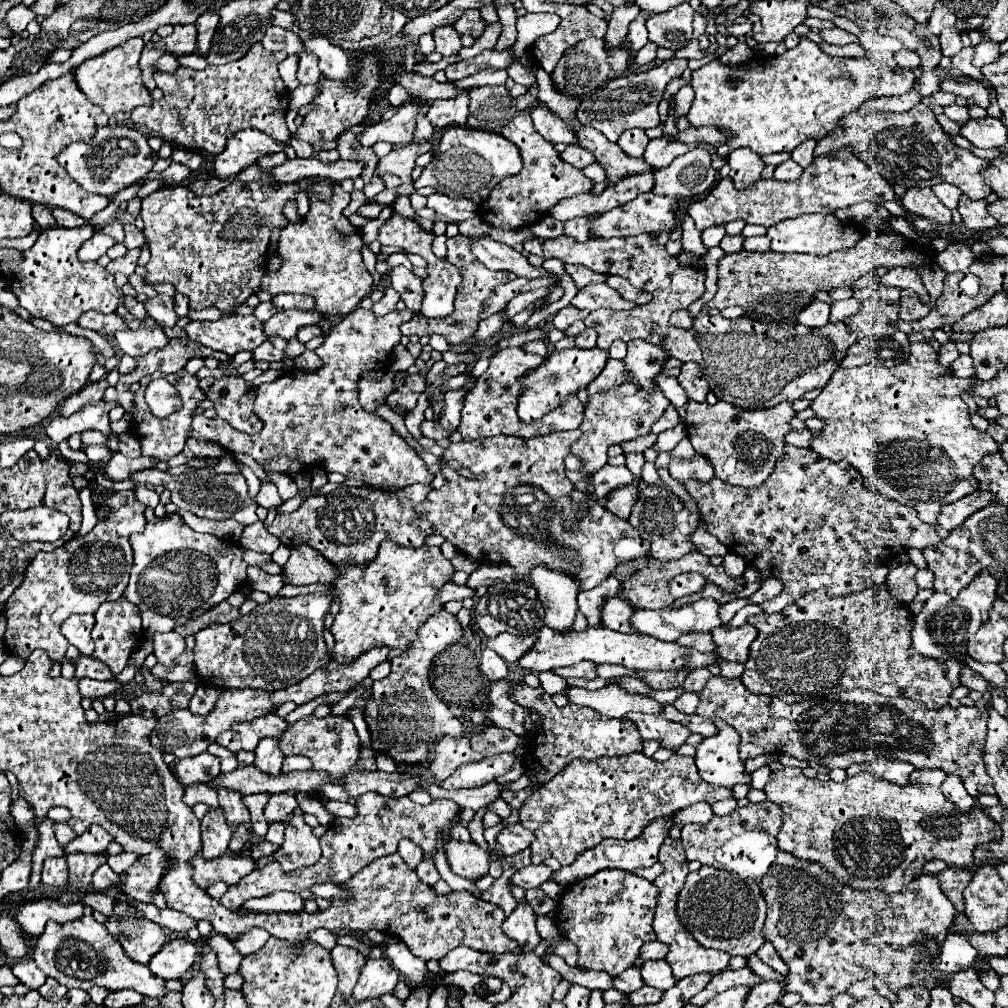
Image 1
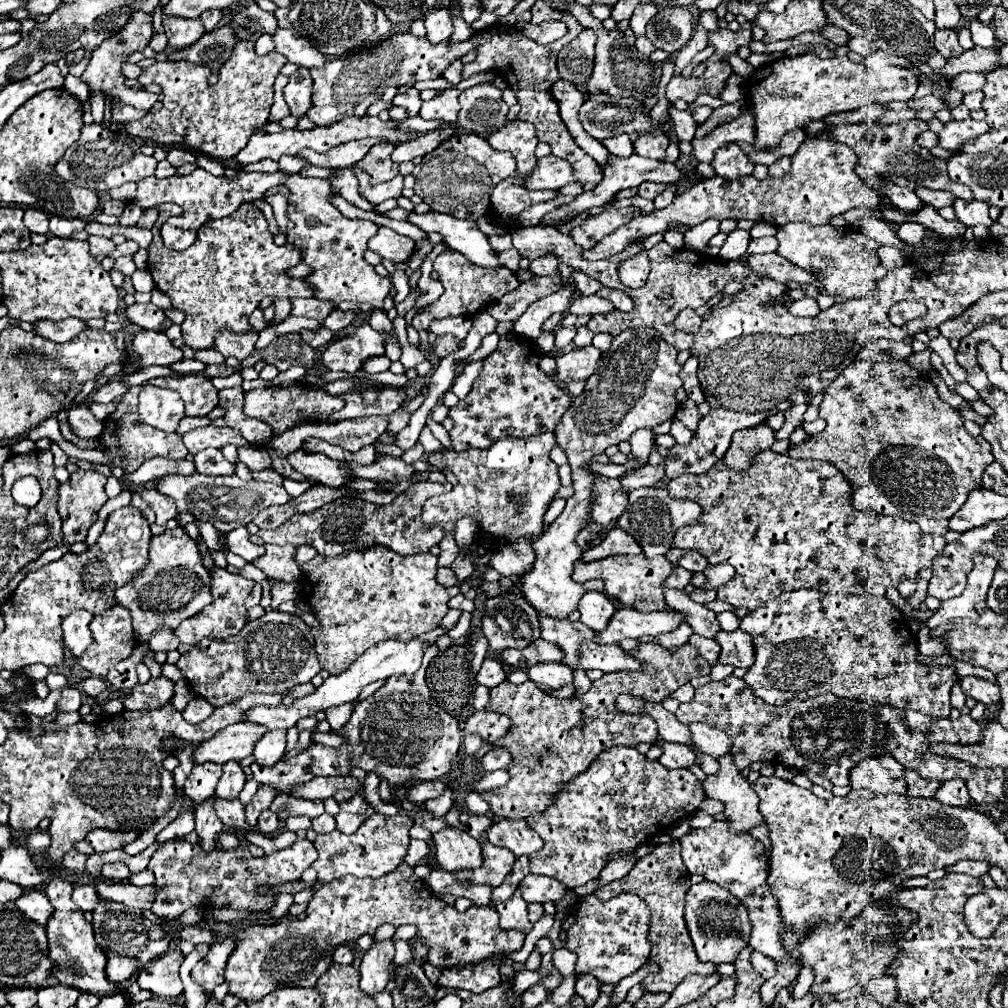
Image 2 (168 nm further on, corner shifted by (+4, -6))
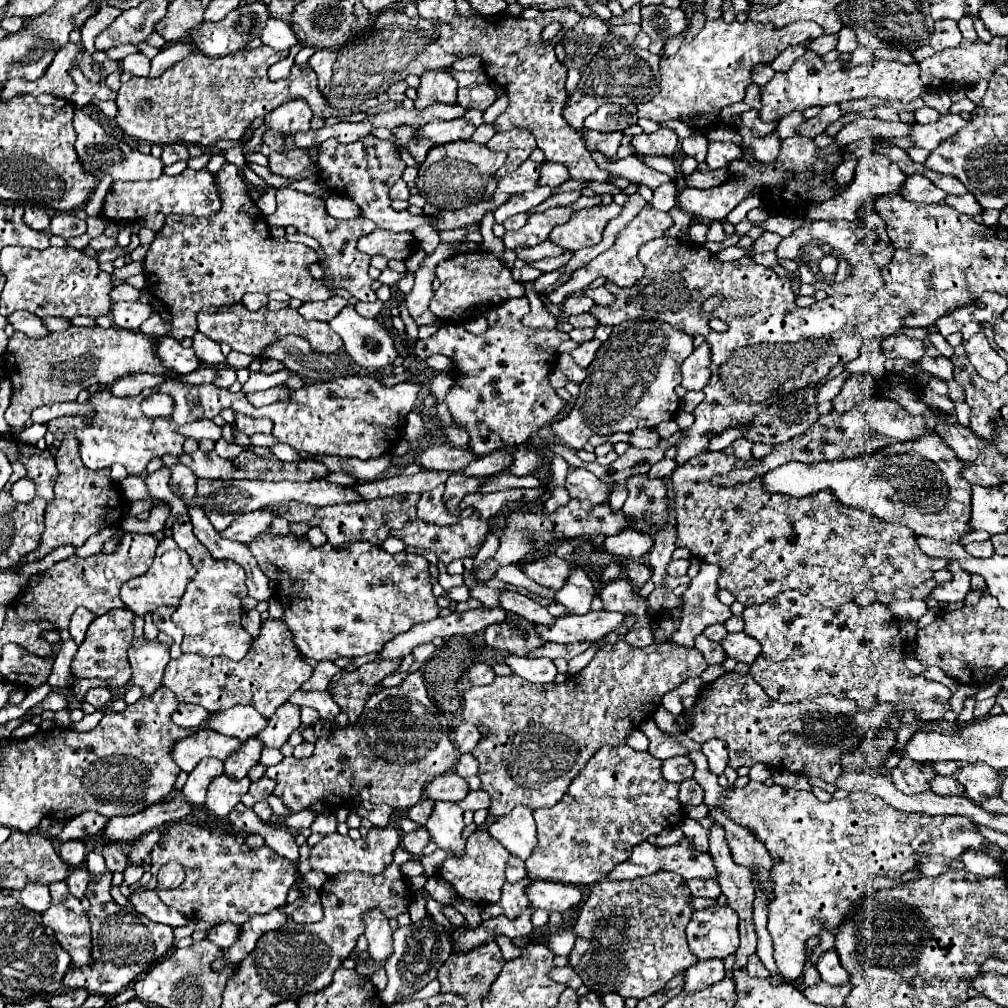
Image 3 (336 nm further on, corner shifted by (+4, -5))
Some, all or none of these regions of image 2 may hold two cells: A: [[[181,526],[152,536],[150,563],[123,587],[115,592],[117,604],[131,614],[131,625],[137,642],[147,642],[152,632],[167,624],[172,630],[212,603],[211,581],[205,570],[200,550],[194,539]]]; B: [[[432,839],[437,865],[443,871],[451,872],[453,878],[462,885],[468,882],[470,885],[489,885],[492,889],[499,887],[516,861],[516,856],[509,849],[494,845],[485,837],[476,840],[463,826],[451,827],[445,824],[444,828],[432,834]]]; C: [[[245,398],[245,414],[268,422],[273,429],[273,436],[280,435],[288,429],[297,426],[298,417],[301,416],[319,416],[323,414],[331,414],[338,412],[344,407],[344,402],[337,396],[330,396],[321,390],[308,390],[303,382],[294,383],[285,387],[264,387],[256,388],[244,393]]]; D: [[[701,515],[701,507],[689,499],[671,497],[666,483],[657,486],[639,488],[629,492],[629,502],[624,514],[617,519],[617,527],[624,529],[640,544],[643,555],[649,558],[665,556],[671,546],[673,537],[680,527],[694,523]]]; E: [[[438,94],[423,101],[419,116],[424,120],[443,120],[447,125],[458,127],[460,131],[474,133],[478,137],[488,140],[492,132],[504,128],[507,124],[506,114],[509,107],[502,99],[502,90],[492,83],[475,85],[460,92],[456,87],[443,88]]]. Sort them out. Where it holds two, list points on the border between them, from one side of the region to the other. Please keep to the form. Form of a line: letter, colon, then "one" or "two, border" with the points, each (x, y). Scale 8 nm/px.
A: one
B: two, border (479, 840), (482, 857), (481, 863), (475, 868), (459, 869), (451, 872)
C: one
D: one
E: two, border (460, 92), (457, 97), (460, 106), (456, 117), (457, 126)

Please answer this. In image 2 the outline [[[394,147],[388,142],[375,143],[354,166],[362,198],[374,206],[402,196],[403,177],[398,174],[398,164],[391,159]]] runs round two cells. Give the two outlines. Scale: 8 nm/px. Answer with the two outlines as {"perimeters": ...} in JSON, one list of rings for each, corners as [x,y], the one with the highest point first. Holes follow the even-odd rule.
{"perimeters":[[[[388,142],[375,143],[367,155],[355,164],[357,170],[364,171],[369,176],[372,186],[388,182],[398,174],[399,166],[391,159],[394,147],[395,144]]],[[[354,167],[354,174],[358,178],[362,198],[366,199],[366,201],[369,201],[374,206],[387,201],[387,199],[402,196],[403,177],[400,174],[395,175],[388,182],[382,182],[375,186],[369,183],[369,176],[365,174],[364,171],[357,170],[357,168]]]]}

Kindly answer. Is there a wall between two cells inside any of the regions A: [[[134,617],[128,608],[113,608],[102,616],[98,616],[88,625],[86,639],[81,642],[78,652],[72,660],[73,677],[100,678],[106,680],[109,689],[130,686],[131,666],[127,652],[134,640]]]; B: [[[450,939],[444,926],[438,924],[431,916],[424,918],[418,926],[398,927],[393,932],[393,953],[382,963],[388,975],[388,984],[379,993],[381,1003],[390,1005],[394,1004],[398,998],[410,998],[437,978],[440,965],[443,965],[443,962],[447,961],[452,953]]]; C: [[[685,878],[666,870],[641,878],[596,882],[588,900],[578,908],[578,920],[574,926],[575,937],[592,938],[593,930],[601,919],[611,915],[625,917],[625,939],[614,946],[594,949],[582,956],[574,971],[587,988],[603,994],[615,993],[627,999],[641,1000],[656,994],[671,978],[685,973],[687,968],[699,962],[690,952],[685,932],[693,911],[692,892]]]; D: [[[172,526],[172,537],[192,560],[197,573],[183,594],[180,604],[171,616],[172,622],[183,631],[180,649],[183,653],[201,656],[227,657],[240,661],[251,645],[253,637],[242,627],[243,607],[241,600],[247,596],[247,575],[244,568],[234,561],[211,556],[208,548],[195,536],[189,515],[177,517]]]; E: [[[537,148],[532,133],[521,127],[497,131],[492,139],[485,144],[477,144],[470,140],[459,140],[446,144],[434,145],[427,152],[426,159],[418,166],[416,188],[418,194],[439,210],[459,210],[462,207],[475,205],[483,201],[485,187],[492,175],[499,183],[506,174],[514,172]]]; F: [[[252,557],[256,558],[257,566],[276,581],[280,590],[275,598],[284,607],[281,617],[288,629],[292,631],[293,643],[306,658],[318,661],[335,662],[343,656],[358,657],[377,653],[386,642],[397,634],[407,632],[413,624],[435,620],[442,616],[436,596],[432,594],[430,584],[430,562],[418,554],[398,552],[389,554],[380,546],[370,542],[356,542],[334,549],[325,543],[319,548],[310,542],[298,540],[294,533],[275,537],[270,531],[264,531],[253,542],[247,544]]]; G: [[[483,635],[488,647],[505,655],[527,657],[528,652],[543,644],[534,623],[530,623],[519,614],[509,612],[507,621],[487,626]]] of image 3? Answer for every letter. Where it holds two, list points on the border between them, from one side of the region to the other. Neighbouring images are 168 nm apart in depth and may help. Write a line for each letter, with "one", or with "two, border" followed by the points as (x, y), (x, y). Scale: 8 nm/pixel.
A: one
B: one
C: one
D: one
E: two, border (484, 145), (491, 150), (502, 150), (506, 155), (505, 161), (494, 174)
F: one
G: one

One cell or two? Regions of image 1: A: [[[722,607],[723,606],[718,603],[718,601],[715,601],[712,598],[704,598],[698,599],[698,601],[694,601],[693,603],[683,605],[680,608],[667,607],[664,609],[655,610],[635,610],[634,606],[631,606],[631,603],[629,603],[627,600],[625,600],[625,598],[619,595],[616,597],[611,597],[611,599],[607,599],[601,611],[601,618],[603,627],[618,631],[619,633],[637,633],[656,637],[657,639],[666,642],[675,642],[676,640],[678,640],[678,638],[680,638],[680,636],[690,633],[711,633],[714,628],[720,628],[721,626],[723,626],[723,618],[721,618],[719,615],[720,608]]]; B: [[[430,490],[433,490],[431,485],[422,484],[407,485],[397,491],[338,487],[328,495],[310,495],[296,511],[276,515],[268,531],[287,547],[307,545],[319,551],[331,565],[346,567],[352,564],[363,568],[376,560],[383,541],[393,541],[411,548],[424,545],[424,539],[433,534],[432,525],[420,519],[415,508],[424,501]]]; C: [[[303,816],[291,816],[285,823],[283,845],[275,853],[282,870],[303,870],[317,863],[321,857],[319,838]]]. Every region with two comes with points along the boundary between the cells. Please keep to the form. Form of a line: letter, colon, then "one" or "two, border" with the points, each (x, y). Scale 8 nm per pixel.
A: two, border (635, 610), (631, 615), (630, 622), (639, 633)
B: one
C: one

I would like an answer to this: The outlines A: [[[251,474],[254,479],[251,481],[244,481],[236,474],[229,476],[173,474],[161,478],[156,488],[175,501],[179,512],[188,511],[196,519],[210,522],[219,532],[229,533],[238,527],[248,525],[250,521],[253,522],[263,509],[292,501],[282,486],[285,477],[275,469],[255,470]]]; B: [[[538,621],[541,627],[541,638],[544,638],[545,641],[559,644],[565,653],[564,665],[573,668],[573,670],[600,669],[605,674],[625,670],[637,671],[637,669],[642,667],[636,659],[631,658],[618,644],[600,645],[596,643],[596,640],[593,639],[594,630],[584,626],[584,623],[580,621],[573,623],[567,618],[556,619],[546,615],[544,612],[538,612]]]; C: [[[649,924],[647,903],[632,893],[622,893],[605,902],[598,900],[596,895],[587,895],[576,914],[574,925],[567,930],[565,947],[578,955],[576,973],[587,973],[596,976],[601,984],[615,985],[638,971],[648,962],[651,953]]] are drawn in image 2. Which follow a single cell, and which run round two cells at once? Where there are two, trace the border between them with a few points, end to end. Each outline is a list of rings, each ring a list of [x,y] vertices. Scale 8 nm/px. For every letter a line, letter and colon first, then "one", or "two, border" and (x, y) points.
A: two, border (254, 480), (269, 481), (281, 485)
B: one
C: one

